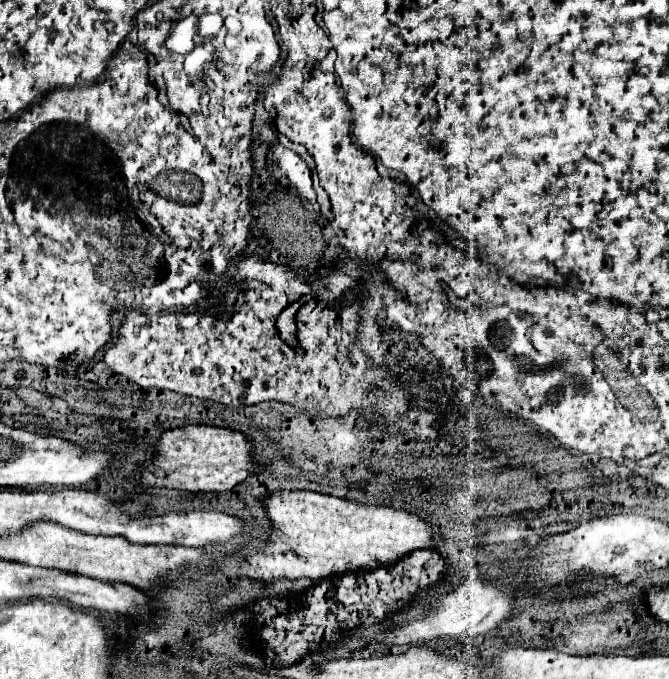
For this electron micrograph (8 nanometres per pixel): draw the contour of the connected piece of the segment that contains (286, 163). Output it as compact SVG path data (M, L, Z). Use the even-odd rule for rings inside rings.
M280 143L274 147L274 155L278 159L279 166L285 175L290 179L290 185L298 191L300 197L308 199L314 207L319 207L314 195L312 186L312 169L306 163L306 159L286 147L282 147Z

